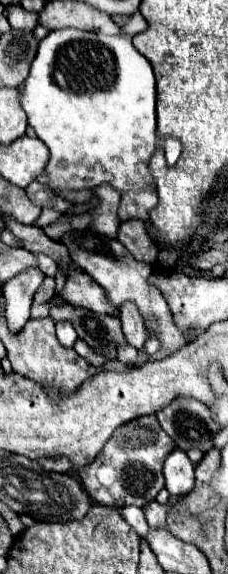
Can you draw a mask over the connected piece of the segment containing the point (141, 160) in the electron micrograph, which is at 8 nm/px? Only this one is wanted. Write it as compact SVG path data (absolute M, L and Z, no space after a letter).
M57 29L51 31L41 43L39 43L39 51L37 57L31 63L31 71L27 81L23 83L23 109L27 113L29 125L35 129L37 137L49 147L51 151L51 159L47 163L47 175L49 175L49 185L55 191L67 191L67 189L91 189L91 187L99 187L103 183L113 185L117 191L129 191L129 189L155 189L153 177L147 169L149 157L155 151L157 145L157 135L155 135L155 97L157 97L157 89L155 89L155 75L151 69L151 63L133 47L131 37L111 37L111 35L101 35L101 33L89 33L89 31L81 31L81 29Z

